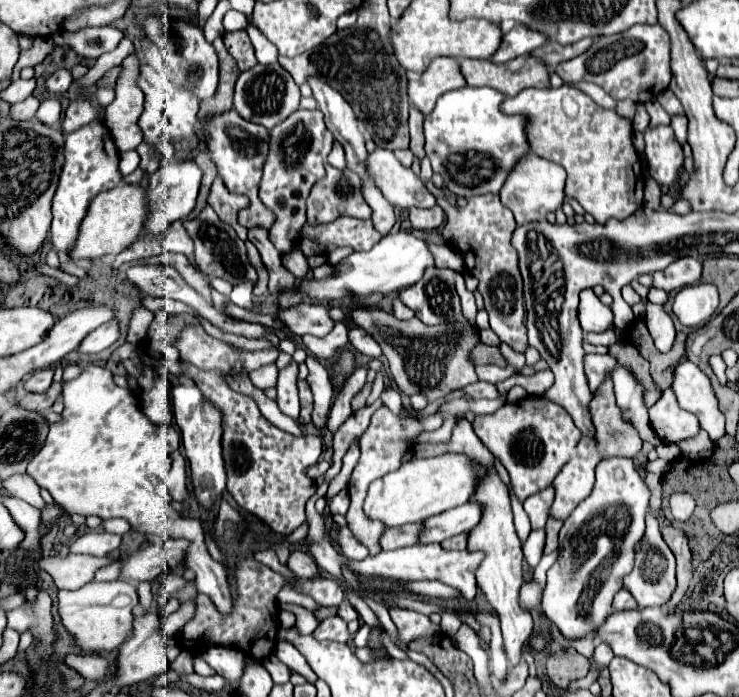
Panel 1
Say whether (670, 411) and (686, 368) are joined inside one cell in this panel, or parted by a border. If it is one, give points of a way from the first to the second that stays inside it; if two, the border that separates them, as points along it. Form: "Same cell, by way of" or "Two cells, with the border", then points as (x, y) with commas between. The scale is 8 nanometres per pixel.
Two cells, with the border (670, 388), (674, 391), (678, 404), (684, 410), (691, 412), (698, 419), (701, 429)

